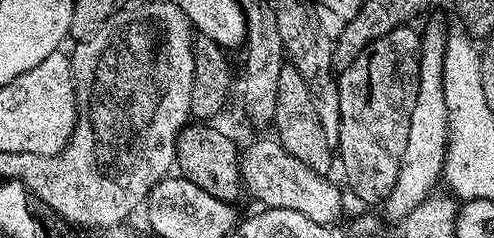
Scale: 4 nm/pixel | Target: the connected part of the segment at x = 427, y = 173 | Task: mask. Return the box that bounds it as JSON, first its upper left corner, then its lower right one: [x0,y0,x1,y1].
[382,26,448,220]

